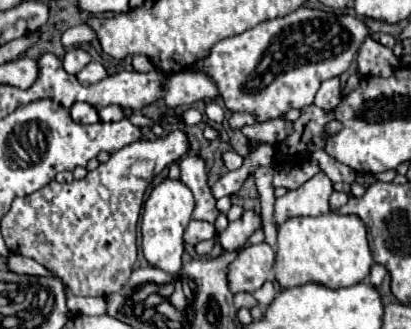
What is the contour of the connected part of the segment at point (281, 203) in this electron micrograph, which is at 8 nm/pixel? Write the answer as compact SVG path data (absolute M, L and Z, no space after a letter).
M325 173L315 175L299 189L288 190L285 197L275 199L274 223L277 228L291 217L317 216L329 211L329 195L333 183Z

